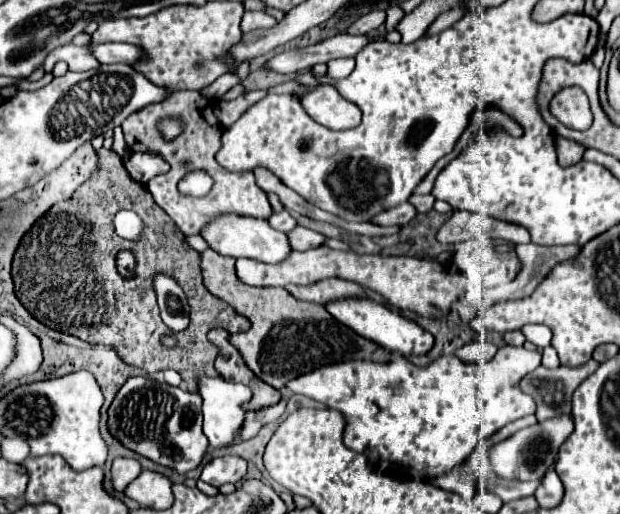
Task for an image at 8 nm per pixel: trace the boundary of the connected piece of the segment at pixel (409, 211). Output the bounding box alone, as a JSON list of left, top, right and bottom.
[372,202,416,226]

